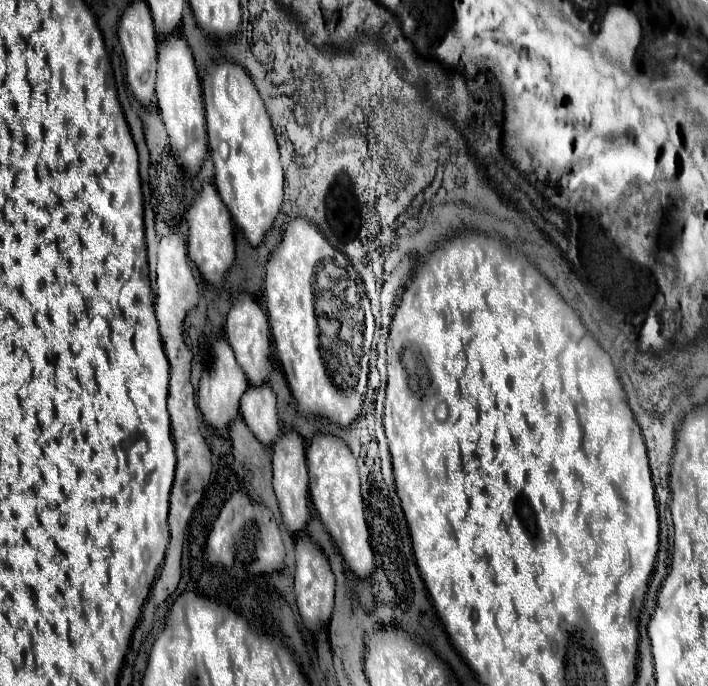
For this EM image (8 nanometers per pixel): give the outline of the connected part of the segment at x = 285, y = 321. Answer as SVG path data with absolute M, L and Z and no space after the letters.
M295 217L287 225L283 241L271 253L269 263L265 267L265 301L267 301L267 313L269 313L269 323L271 323L277 355L285 371L289 389L301 413L325 417L331 423L349 427L361 409L365 391L355 389L357 395L353 395L351 389L335 393L335 385L327 377L325 363L319 353L319 331L317 331L317 319L315 319L313 283L315 283L317 267L329 261L343 267L353 279L353 269L349 267L349 261L345 259L345 255L333 249L331 243L319 233L315 225L311 225L307 219Z

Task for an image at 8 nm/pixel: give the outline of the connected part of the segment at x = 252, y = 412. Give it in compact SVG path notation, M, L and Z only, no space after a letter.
M269 385L249 387L241 397L241 417L245 419L251 433L263 443L273 445L273 439L281 433L277 417L277 399Z

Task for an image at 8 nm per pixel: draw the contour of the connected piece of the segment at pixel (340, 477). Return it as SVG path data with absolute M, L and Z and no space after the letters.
M317 433L307 447L307 467L309 467L309 495L321 523L331 535L331 541L335 543L349 571L355 573L359 579L369 579L373 573L373 549L369 543L359 471L353 453L339 437L333 437L329 433L325 435Z

